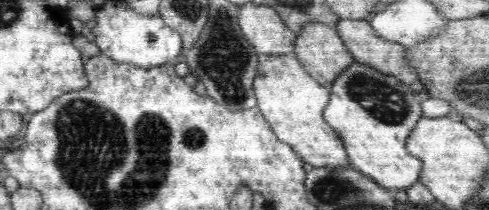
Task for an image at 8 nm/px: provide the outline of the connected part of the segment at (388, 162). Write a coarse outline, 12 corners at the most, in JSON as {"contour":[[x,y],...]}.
{"contour":[[357,61],[325,123],[350,166],[393,193],[421,180],[406,151],[421,100]]}

